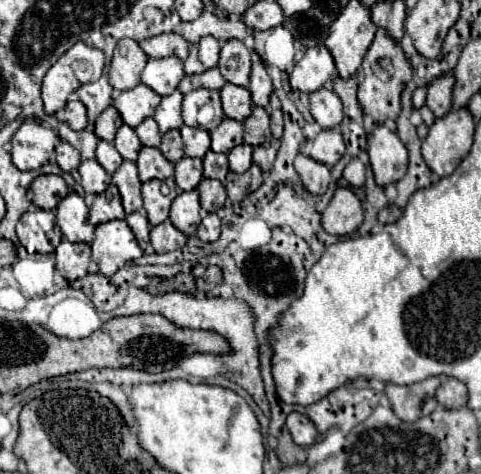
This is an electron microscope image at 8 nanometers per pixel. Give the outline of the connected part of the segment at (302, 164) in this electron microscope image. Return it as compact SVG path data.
M299 154L295 158L295 170L303 180L303 186L311 192L311 194L323 194L329 186L331 174L329 168L321 162L315 162L313 158L307 158L303 154Z

